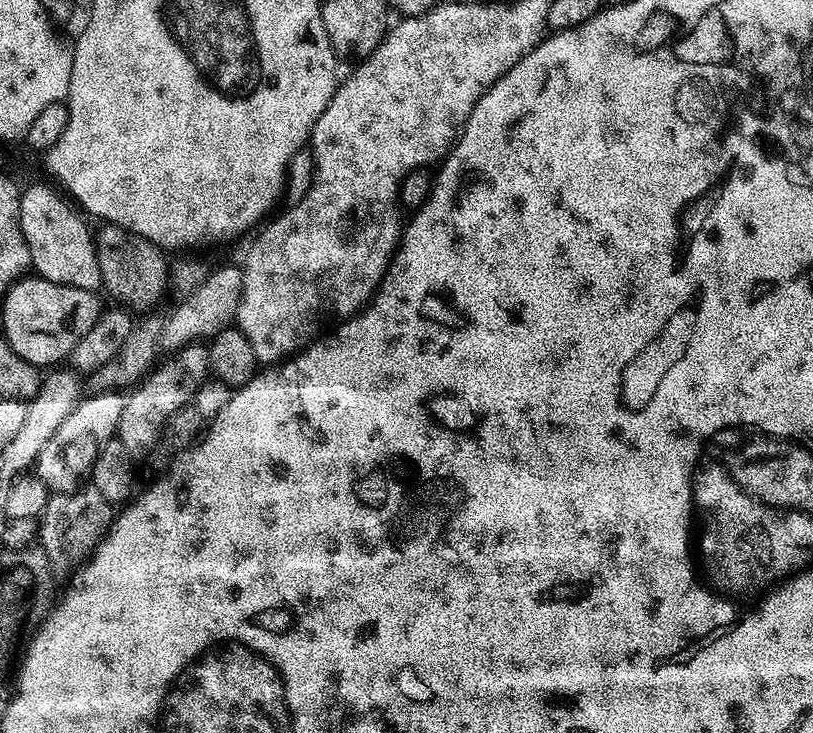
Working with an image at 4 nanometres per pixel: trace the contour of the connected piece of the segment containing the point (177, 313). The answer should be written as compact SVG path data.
M228 264L225 268L220 268L217 272L212 272L208 277L206 276L185 295L189 296L173 310L172 314L167 315L162 330L162 338L167 347L170 346L169 349L175 350L183 348L185 344L207 341L235 321L244 285L243 267L236 265L235 268L234 265Z

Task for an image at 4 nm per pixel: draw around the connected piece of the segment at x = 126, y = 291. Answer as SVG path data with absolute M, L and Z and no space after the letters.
M101 223L94 232L96 257L103 291L117 296L119 303L133 313L144 314L160 300L168 288L168 260L156 244L117 224Z

